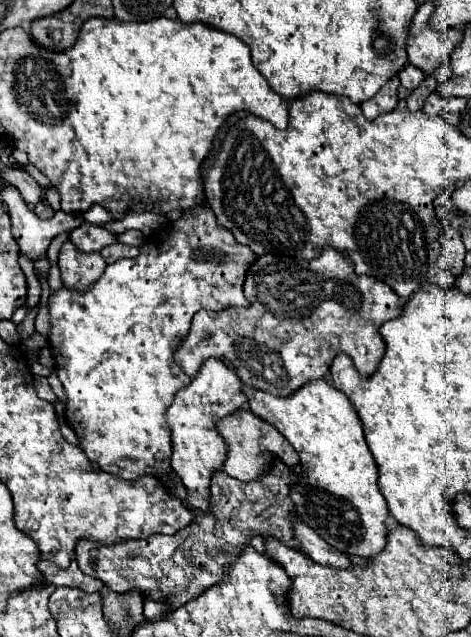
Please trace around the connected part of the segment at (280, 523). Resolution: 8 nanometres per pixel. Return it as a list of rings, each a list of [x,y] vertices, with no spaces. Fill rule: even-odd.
[[[277,460],[273,470],[255,482],[239,482],[225,472],[217,472],[211,480],[211,512],[199,514],[193,510],[197,518],[183,532],[173,536],[153,534],[147,540],[127,540],[115,546],[79,542],[77,564],[83,574],[103,580],[113,592],[125,594],[137,590],[145,598],[165,602],[169,610],[163,616],[167,616],[185,602],[203,594],[207,588],[223,582],[227,568],[251,544],[253,536],[275,538],[289,548],[301,550],[293,532],[297,512],[291,500],[291,486],[295,482],[297,476]],[[125,580],[133,584],[125,584]]]

